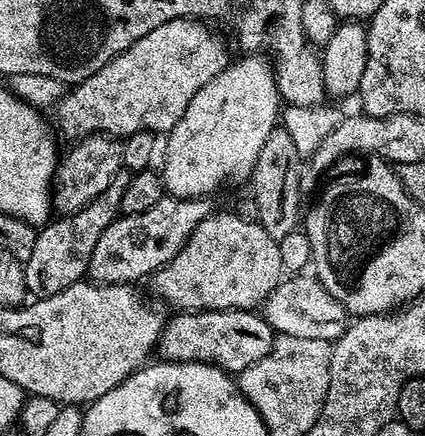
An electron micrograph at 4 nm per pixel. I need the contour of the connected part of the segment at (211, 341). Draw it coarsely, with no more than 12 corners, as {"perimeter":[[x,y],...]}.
{"perimeter":[[251,310],[176,312],[166,362],[209,362],[238,376],[272,351]]}

